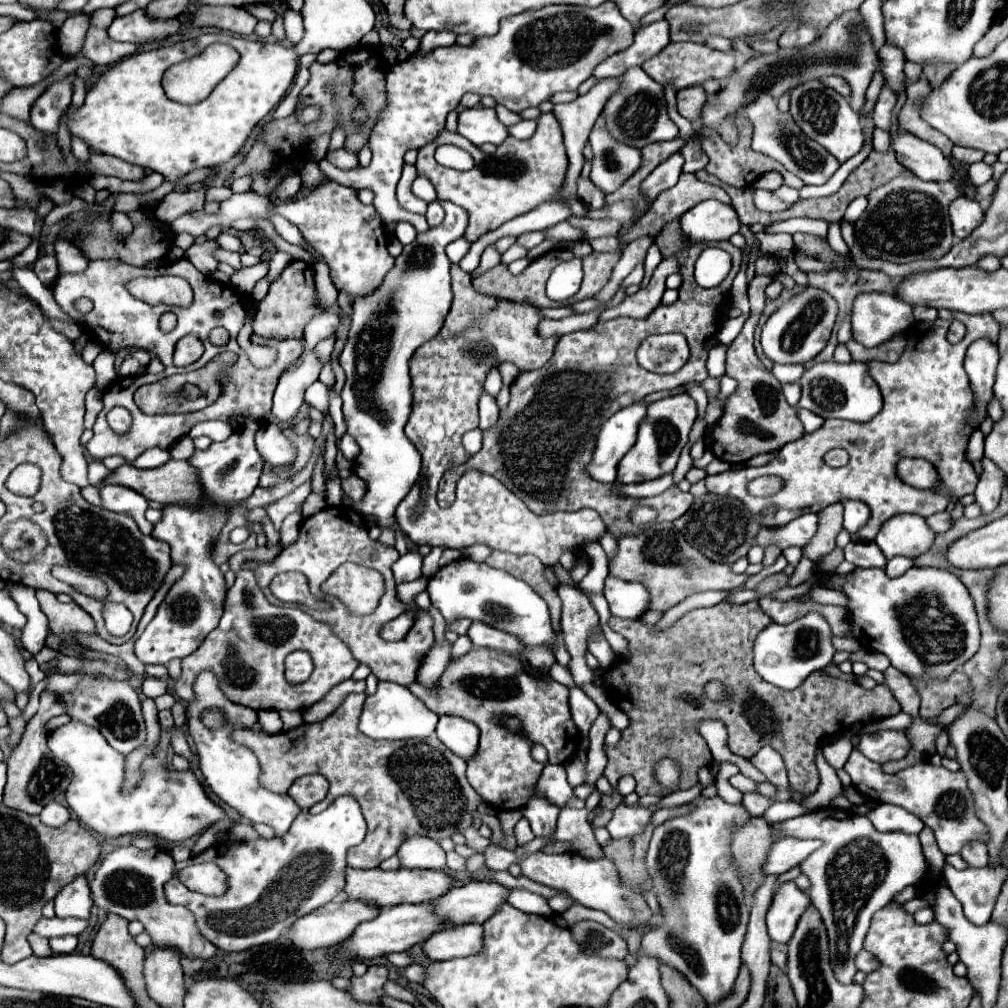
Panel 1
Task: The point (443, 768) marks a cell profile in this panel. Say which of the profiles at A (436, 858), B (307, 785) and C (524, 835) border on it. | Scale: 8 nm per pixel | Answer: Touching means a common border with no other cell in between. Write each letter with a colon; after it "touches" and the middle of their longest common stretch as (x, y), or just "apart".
A: touches (415, 836)
B: touches (309, 774)
C: apart

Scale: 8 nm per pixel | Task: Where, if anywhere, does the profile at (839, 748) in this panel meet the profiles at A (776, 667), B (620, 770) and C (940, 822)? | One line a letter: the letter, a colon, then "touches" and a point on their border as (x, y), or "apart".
A: apart
B: touches (841, 734)
C: touches (848, 757)

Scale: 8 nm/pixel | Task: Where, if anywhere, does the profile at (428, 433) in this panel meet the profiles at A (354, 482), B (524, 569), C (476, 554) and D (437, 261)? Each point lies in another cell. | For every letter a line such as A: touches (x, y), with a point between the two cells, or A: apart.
A: apart
B: touches (522, 554)
C: touches (478, 544)
D: touches (409, 416)

